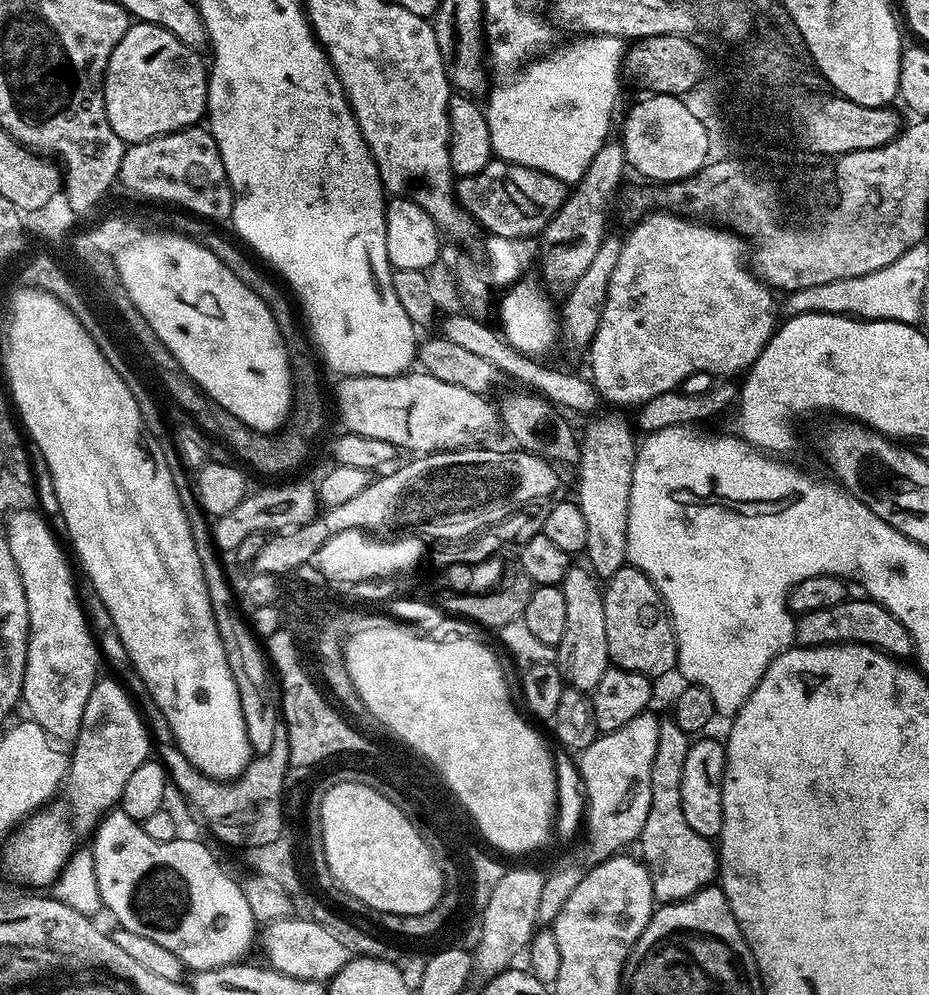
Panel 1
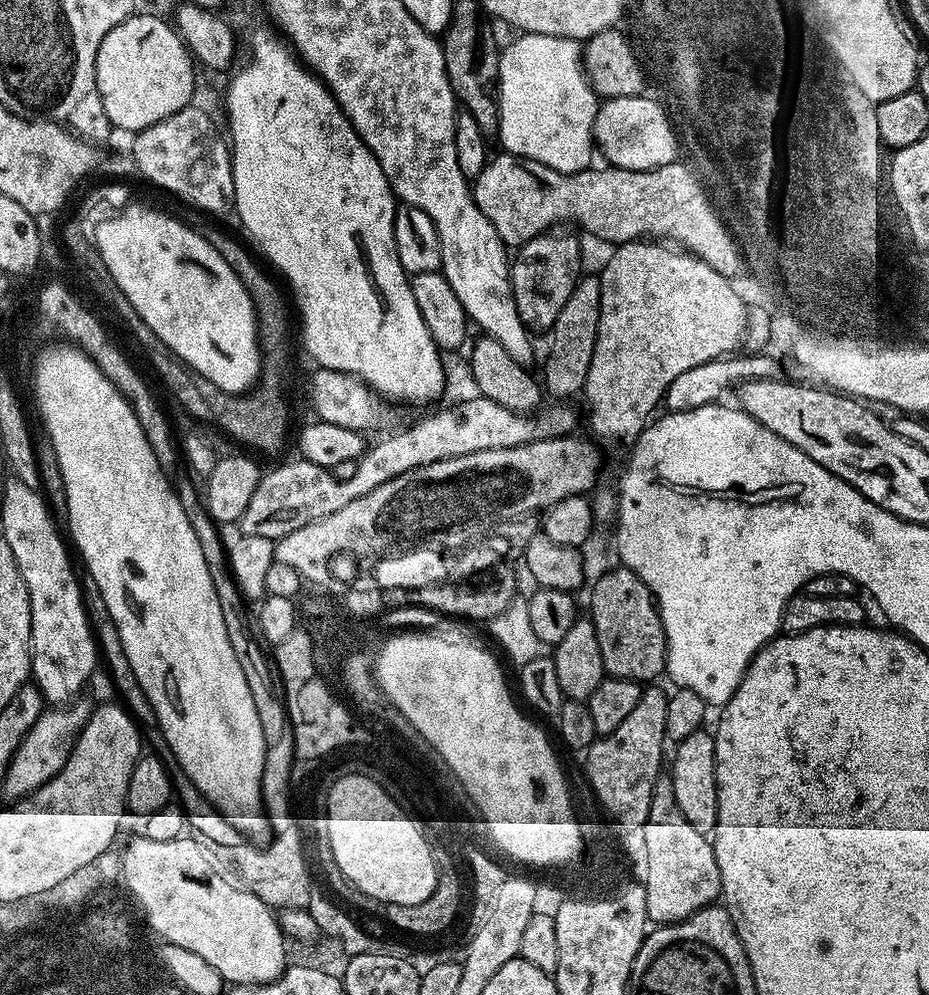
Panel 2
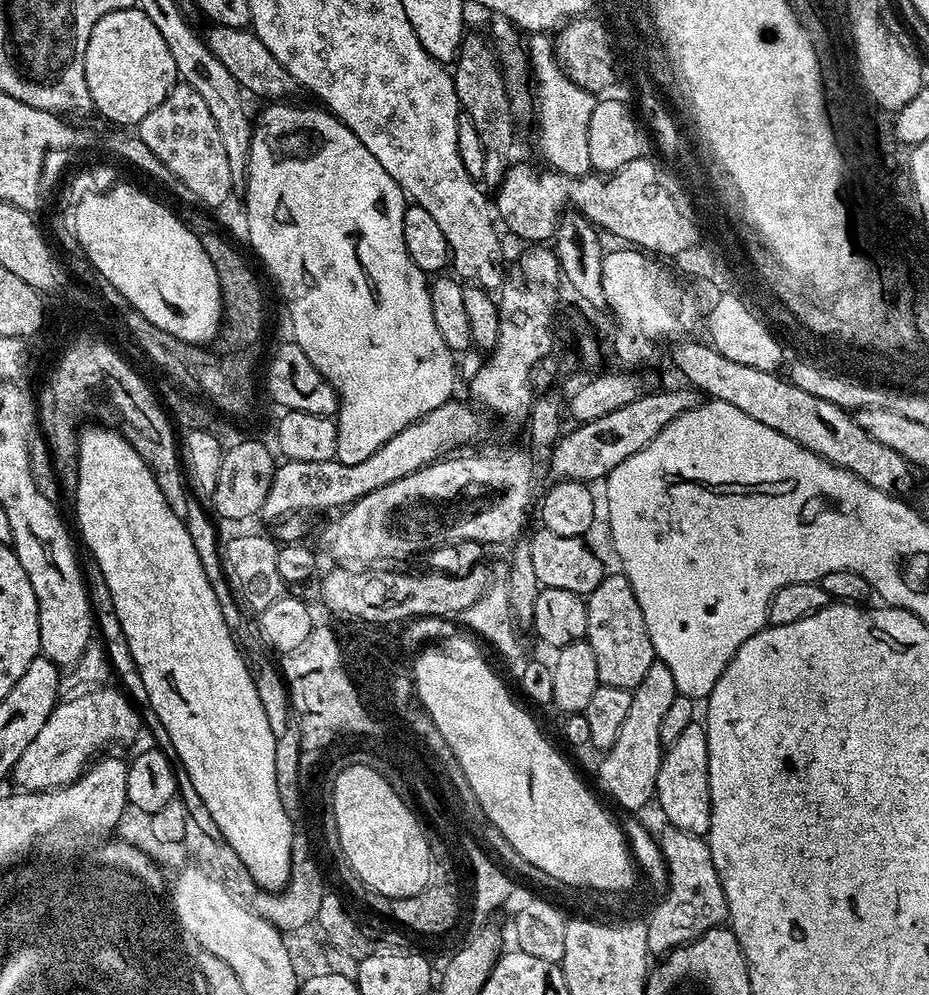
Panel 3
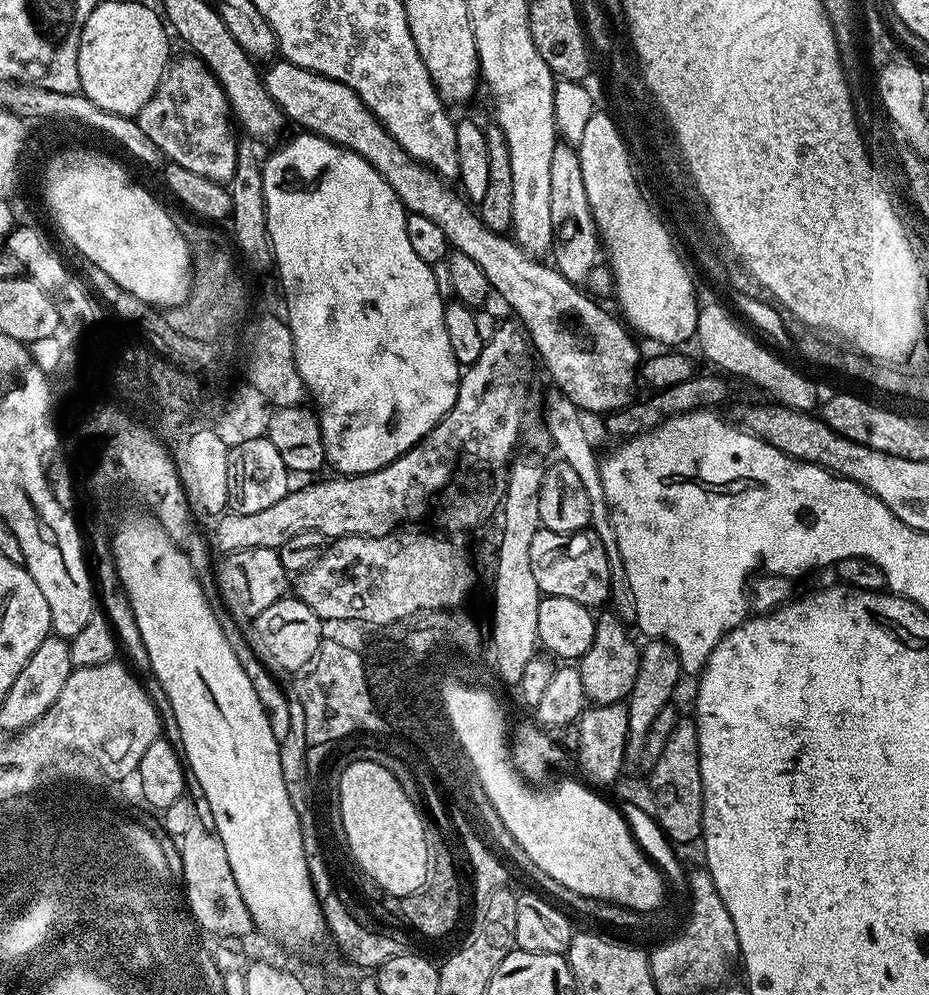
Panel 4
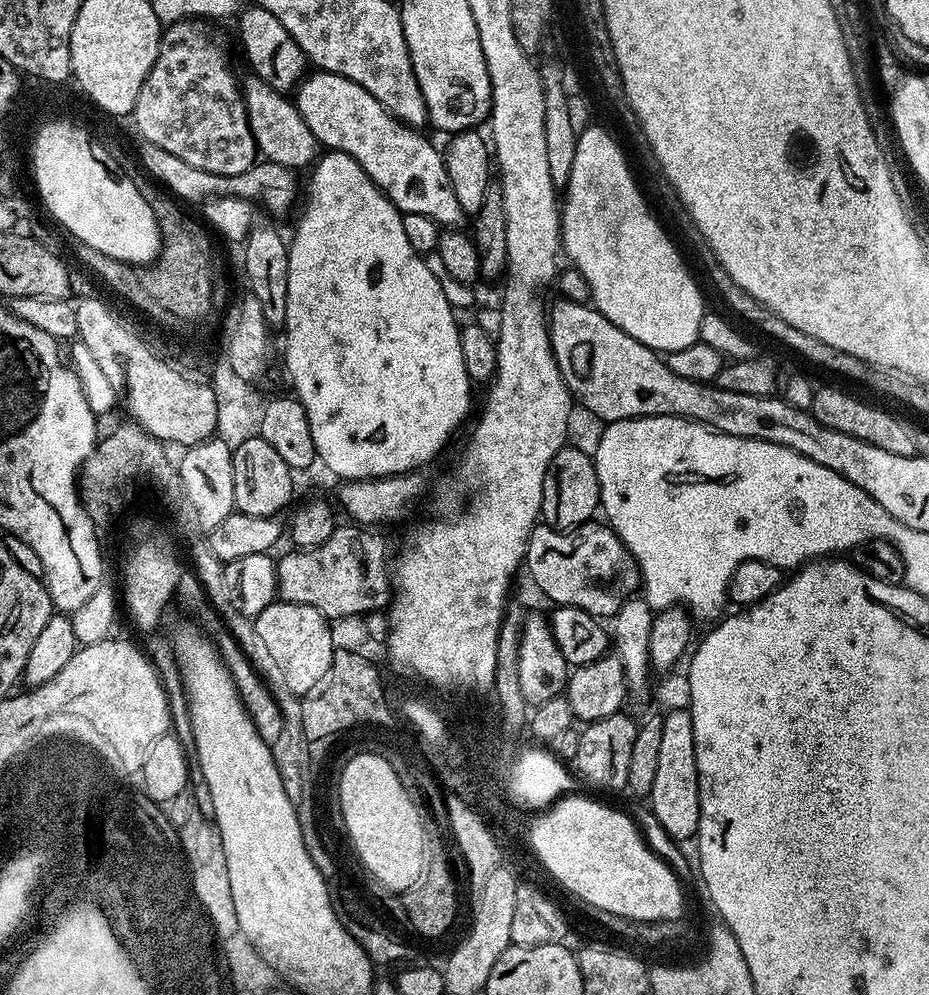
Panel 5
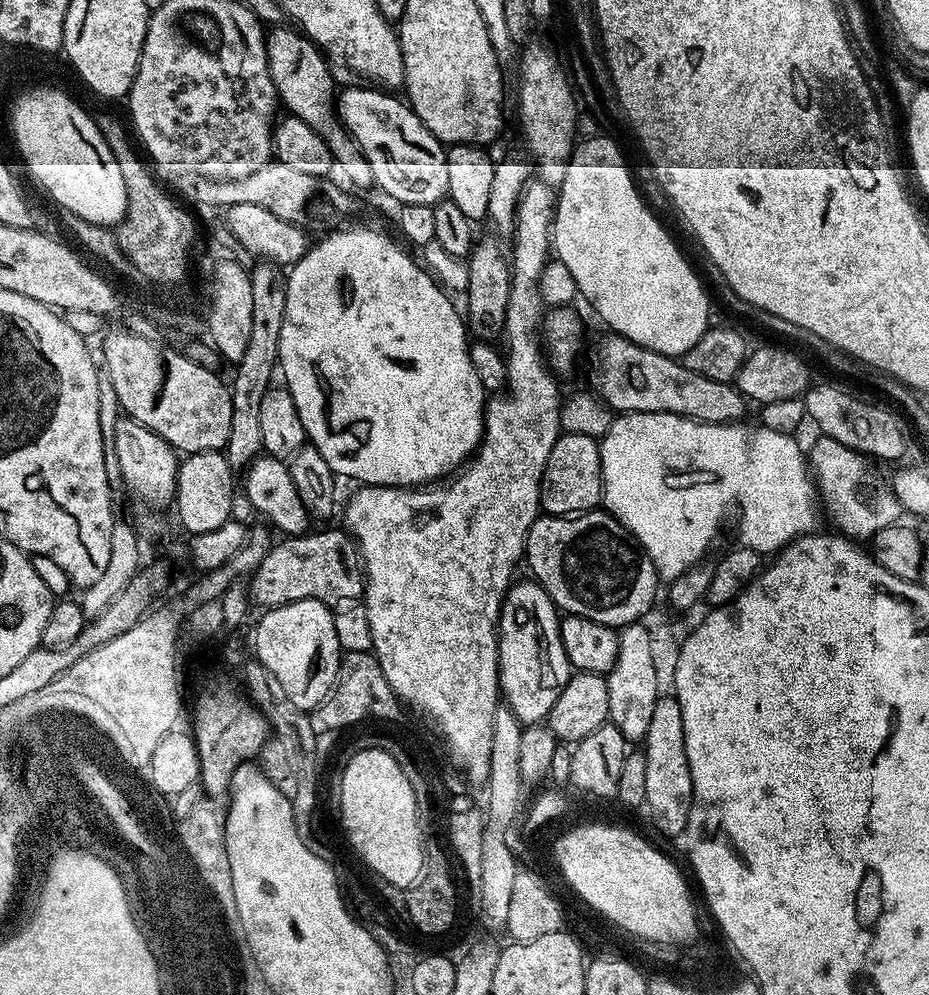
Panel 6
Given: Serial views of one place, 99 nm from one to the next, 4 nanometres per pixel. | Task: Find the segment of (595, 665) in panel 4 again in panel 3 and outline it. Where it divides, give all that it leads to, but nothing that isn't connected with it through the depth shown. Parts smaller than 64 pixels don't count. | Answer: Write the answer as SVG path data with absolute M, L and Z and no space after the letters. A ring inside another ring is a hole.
M623 574L605 575L604 581L586 597L586 639L598 666L598 678L606 686L618 686L633 690L642 682L652 663L657 661L656 651L646 630L646 618L642 618L642 606L634 598L634 590Z

